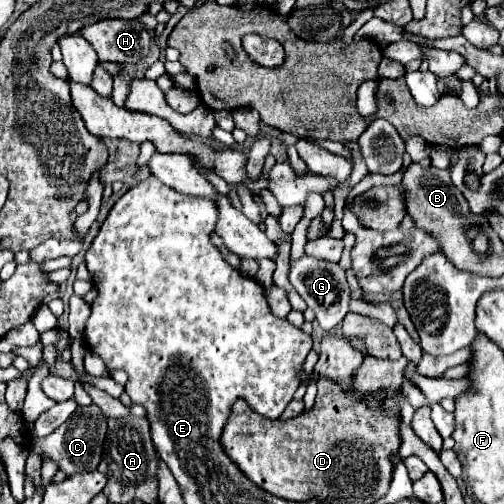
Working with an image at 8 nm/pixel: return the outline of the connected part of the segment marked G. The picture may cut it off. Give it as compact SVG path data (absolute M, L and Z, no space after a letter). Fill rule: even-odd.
M304 255L302 259L298 259L296 263L290 265L288 279L294 285L294 289L298 291L298 295L308 303L308 307L314 309L316 321L324 331L334 329L344 319L344 315L348 313L350 287L346 283L346 275L338 267L338 263L324 263L320 259L312 259L312 257Z

